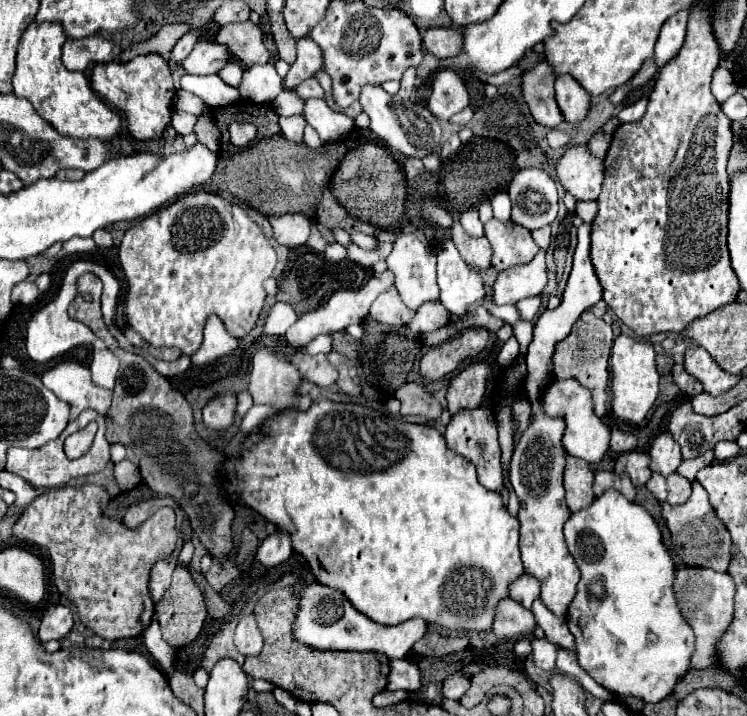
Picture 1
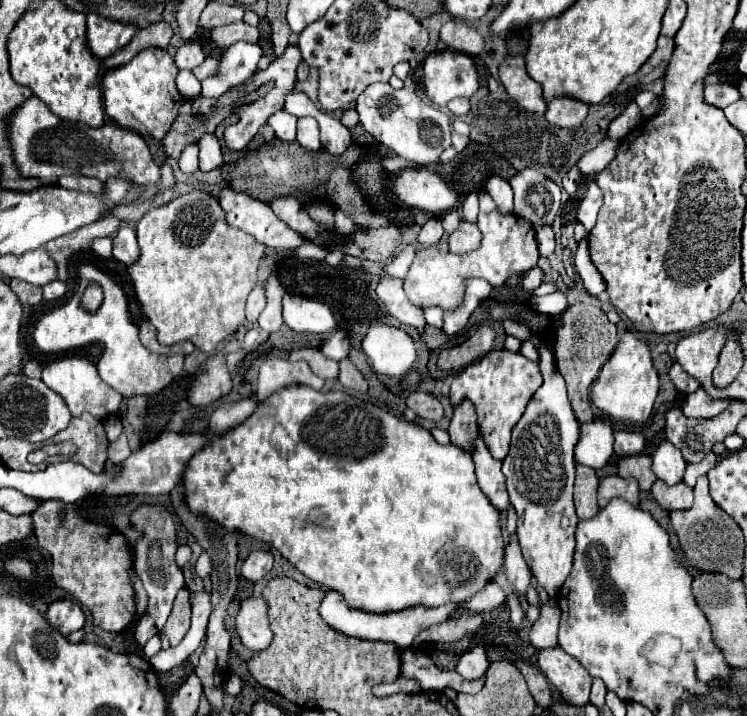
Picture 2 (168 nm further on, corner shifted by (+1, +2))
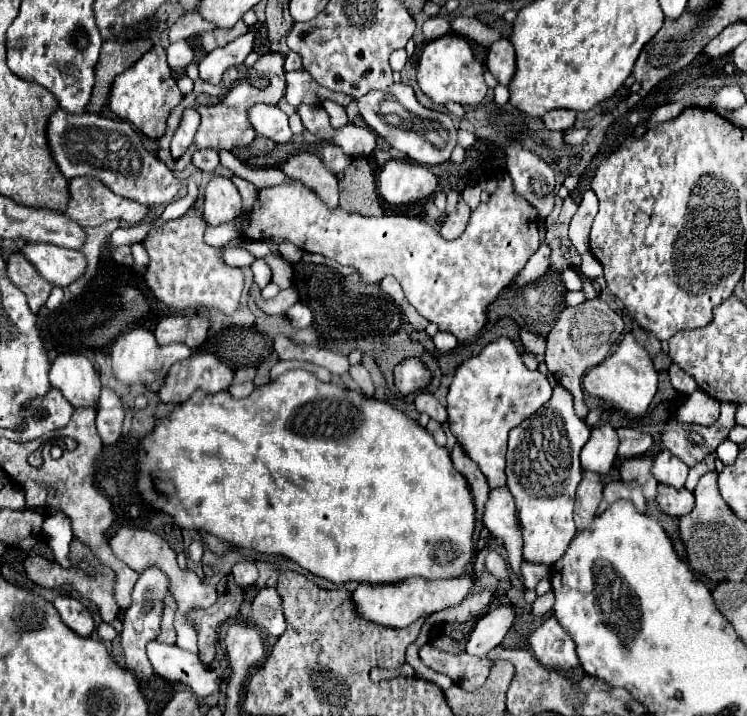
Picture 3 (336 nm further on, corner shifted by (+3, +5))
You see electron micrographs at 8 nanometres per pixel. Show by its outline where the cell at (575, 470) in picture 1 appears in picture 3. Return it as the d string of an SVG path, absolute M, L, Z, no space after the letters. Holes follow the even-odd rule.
M583 471L583 479L581 479L581 483L577 487L577 493L575 493L577 531L583 531L585 527L589 527L593 523L597 505L601 501L601 491L603 491L601 477L597 473Z

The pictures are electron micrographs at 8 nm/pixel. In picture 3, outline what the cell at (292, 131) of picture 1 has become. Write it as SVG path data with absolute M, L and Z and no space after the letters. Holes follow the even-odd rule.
M259 103L249 109L249 121L259 135L265 135L275 143L289 143L293 137L287 115L279 107Z

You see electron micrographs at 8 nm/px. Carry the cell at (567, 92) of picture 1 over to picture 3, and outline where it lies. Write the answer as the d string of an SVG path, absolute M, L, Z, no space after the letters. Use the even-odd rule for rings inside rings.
M553 109L543 117L543 123L551 131L567 131L573 127L577 113L569 109Z

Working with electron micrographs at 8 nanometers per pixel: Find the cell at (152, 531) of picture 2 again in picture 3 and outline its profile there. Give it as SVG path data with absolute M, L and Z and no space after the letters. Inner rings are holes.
M149 567L149 571L143 571L135 589L133 589L133 605L125 611L123 617L123 633L121 633L121 645L125 651L125 663L127 667L135 671L135 675L141 681L147 681L153 677L153 669L149 667L149 659L145 655L145 645L153 639L157 639L161 631L161 611L163 611L163 599L169 595L169 579L161 575L155 567Z

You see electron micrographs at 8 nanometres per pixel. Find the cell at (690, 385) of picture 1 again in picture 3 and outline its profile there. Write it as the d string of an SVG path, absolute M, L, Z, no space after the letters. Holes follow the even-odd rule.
M671 365L669 367L669 375L671 375L671 385L681 391L681 393L693 393L697 389L697 383L693 381L693 377L689 377L681 367L677 365Z

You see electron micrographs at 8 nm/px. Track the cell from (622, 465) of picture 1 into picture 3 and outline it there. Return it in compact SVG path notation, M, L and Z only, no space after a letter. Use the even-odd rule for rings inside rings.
M633 457L625 459L621 465L623 481L637 481L647 499L653 499L657 493L657 479L651 475L651 457Z

